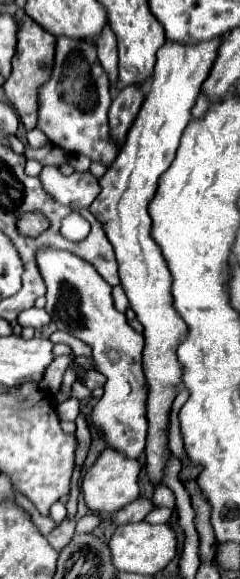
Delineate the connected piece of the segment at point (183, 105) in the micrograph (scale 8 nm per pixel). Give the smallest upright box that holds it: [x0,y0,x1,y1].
[89,37,221,485]

